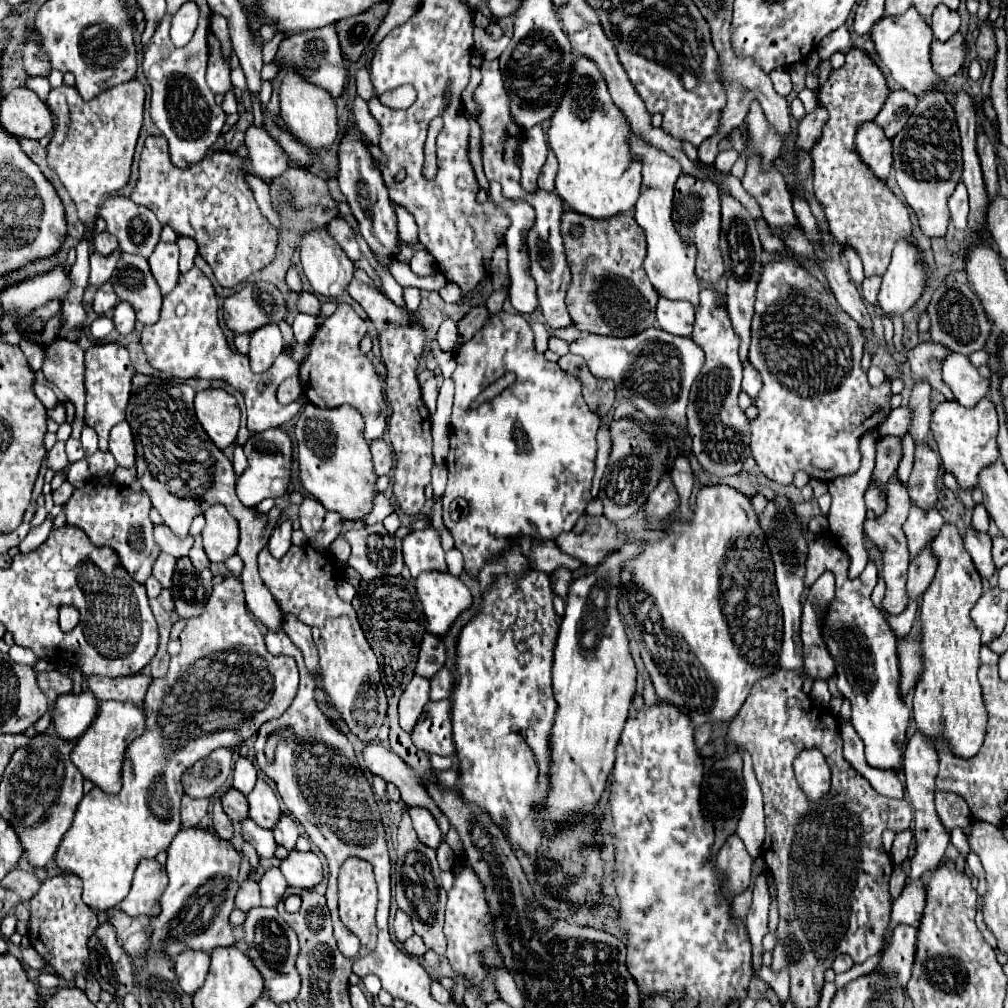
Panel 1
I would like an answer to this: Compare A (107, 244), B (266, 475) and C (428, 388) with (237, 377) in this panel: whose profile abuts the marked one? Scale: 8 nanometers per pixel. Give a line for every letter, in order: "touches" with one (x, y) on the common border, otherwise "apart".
A: apart
B: touches (266, 429)
C: apart

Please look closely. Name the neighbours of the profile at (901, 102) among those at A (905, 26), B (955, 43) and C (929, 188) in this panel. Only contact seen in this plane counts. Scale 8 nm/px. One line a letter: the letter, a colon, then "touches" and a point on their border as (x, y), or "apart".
A: touches (910, 91)
B: apart
C: touches (908, 118)

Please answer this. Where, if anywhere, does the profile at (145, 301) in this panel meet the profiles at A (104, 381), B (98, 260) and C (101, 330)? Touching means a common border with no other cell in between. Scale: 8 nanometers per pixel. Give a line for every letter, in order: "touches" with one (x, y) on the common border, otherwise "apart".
A: apart
B: touches (115, 266)
C: apart

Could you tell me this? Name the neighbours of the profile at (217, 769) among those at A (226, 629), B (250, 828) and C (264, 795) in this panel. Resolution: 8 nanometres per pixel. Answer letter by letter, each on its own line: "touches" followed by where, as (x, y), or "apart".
A: touches (199, 759)
B: apart
C: apart

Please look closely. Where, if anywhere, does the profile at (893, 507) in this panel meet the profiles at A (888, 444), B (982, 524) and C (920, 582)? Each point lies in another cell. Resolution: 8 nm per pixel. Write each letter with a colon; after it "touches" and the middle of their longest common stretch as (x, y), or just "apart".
A: touches (887, 484)
B: apart
C: touches (906, 580)

